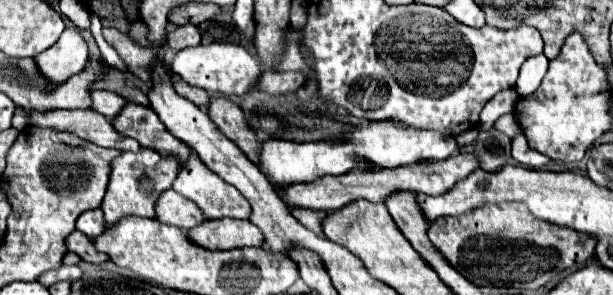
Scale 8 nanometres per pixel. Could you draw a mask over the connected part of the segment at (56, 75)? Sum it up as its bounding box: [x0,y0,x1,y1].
[35,30,87,86]

